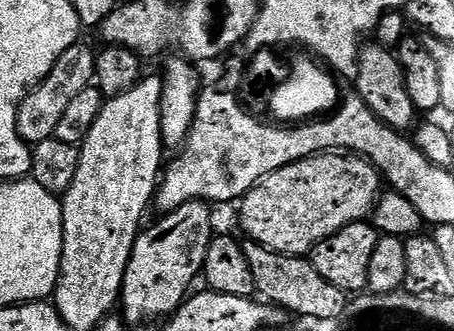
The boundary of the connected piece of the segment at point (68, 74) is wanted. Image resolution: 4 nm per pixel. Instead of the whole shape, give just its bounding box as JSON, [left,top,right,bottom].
[17,42,96,146]

